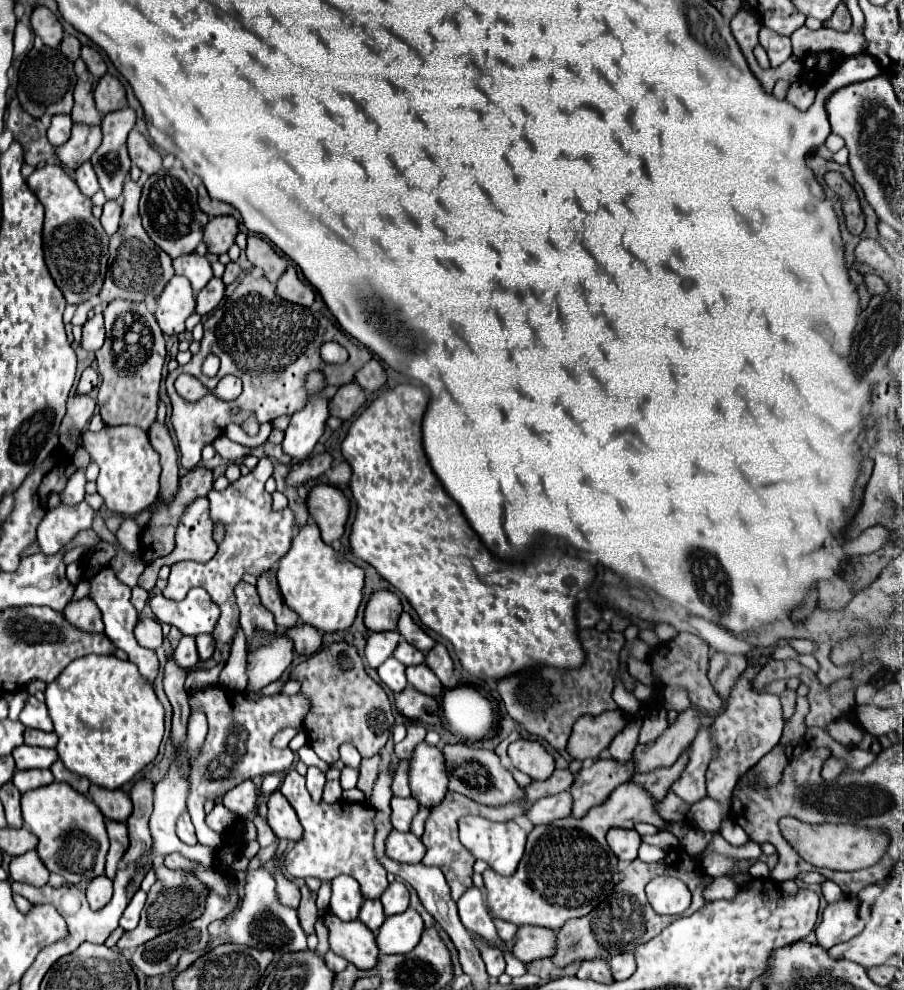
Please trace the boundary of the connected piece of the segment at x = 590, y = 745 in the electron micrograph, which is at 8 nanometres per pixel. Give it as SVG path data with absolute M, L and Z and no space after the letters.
M623 710L603 712L599 716L581 716L575 726L573 734L567 742L567 754L573 760L587 760L599 758L601 750L605 750L611 740L625 728L627 718Z

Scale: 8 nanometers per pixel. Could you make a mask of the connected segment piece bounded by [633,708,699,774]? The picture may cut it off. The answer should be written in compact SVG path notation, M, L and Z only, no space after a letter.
M689 708L679 714L677 722L661 734L655 742L637 746L633 752L633 764L637 774L645 774L657 768L673 766L679 754L691 744L691 740L697 736L699 730L699 712L695 708Z

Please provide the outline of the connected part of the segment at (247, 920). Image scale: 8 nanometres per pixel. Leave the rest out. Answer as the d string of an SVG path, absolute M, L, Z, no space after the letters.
M267 868L247 870L245 876L245 896L239 910L229 920L217 920L209 926L209 932L215 944L237 944L237 946L253 946L257 950L273 950L273 952L301 952L307 950L305 934L299 926L297 914L291 906L279 902L275 892L275 878Z

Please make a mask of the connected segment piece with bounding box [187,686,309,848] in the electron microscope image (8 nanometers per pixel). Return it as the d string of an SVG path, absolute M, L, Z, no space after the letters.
M211 686L207 690L201 690L189 696L189 704L193 708L201 708L207 714L209 734L203 742L201 754L191 762L191 774L189 774L191 794L187 800L187 808L195 824L199 844L217 848L223 842L223 834L213 832L205 824L203 804L207 800L223 798L223 794L227 794L231 788L235 788L243 780L289 770L295 760L295 754L289 748L283 748L283 750L275 748L271 740L279 730L287 726L303 730L301 722L303 722L305 710L309 710L309 702L301 694L295 694L295 696L275 694L275 696L265 696L259 700L249 700L243 692L233 694L219 686Z

